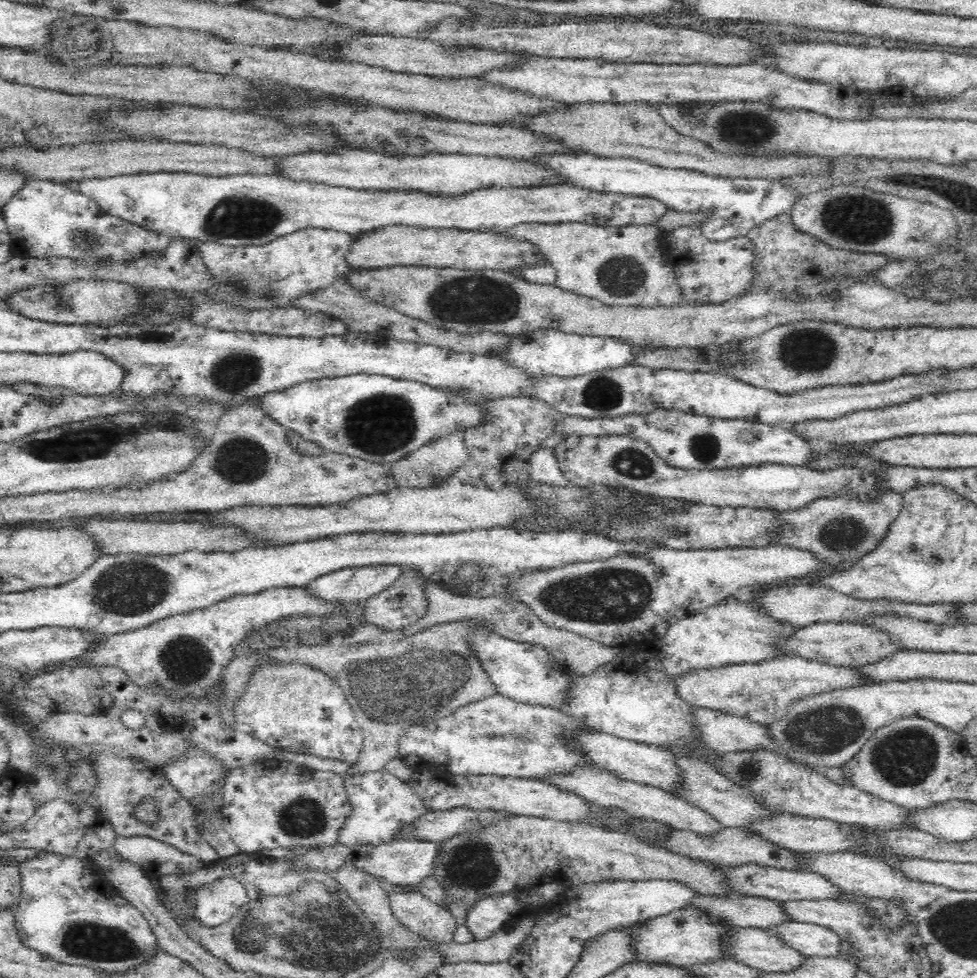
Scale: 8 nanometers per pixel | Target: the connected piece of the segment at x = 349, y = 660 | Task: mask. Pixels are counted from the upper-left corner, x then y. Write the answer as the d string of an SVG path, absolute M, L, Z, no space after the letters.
M466 619L431 626L400 642L368 644L340 640L316 646L288 645L236 654L225 670L225 702L233 706L238 701L248 686L255 664L263 659L309 663L332 675L342 687L364 735L362 752L346 774L384 769L386 762L398 755L399 738L409 726L445 718L461 706L497 693L490 675L466 645L466 626L470 622L486 626L478 619Z

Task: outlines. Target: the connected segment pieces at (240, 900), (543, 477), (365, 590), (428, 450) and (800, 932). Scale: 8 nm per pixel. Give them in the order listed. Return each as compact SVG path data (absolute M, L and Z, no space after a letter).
M226 877L202 885L194 896L197 916L206 926L219 926L232 920L246 906L249 896L246 887L234 877Z
M536 449L530 456L529 479L534 482L550 482L558 486L570 486L571 482L563 477L555 459L554 449Z
M399 565L350 567L320 576L307 586L329 602L358 602L392 587L402 572Z
M459 432L458 434L452 434L448 438L442 438L441 441L430 442L424 448L418 449L407 457L403 457L400 461L391 464L390 468L398 487L425 488L433 486L431 480L436 476L452 476L455 471L459 470L459 466L468 461L468 458L469 453L465 446L465 434Z
M787 921L766 930L775 932L790 949L800 952L803 957L840 956L841 939L828 928L806 922Z

